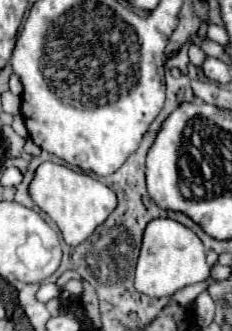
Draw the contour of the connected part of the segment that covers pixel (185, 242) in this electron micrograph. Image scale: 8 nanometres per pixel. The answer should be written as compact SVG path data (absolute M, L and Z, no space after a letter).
M154 219L144 231L144 241L136 265L136 291L148 297L170 297L186 285L202 283L210 277L202 241L182 223L172 219Z

